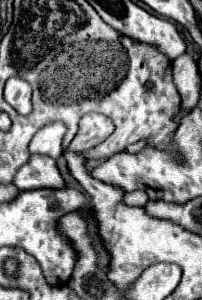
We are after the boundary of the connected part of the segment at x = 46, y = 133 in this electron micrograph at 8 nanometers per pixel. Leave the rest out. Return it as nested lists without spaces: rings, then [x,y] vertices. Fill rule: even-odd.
[[[53,122],[45,128],[41,128],[29,143],[31,154],[41,154],[59,158],[63,154],[63,136],[65,136],[65,124]]]

